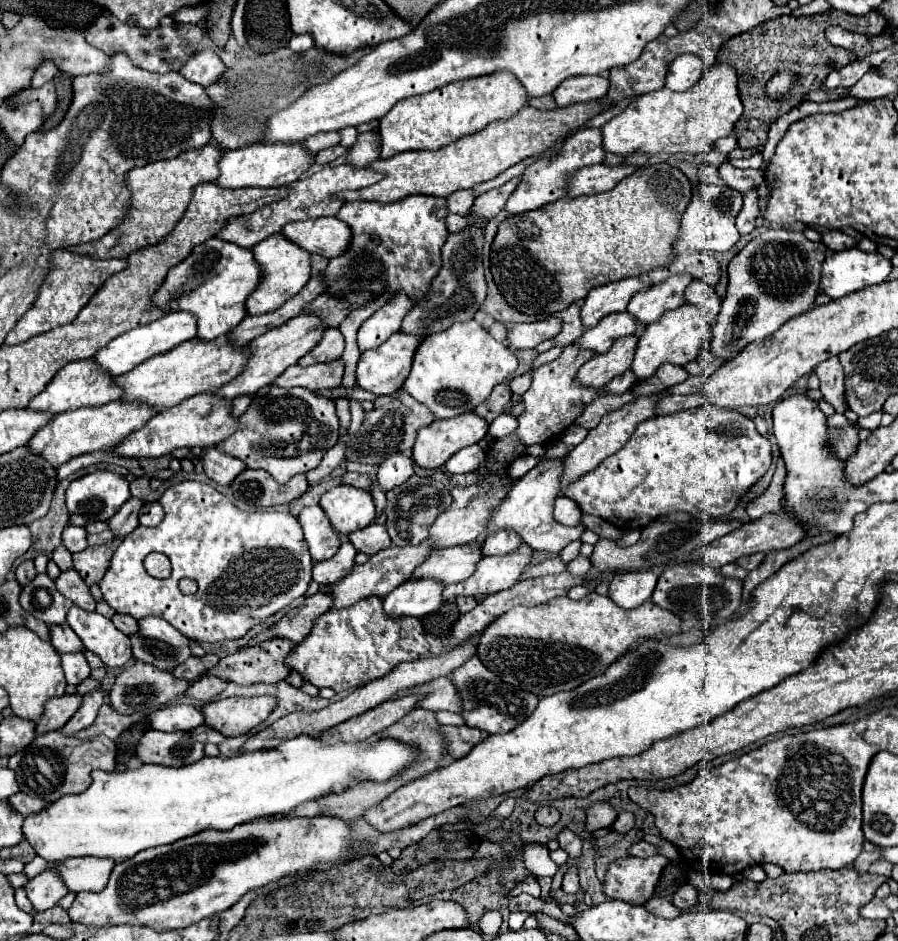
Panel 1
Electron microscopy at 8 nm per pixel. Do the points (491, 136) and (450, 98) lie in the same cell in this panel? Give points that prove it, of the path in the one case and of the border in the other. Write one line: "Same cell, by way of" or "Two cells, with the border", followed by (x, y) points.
Two cells, with the border (446, 148), (446, 145), (454, 144), (458, 139), (466, 135), (473, 135), (478, 131), (482, 131), (482, 129), (496, 121), (513, 117), (520, 109)

